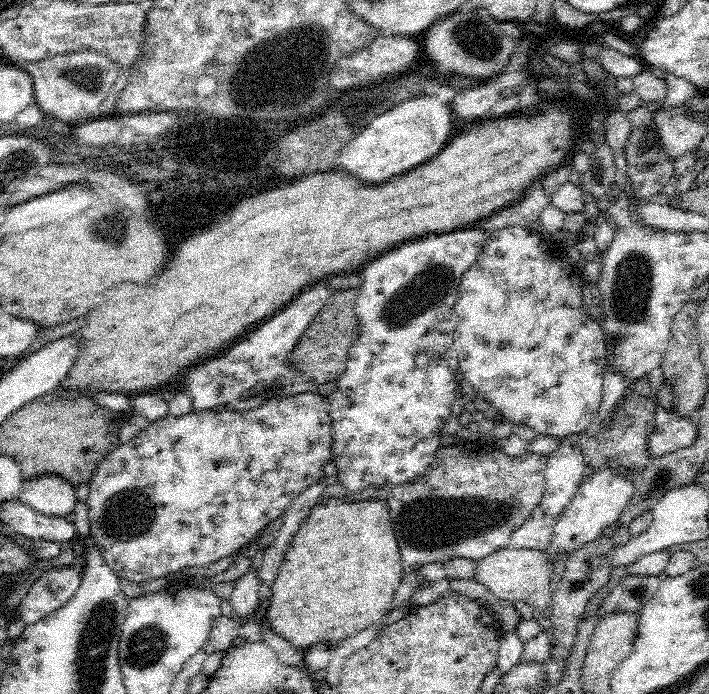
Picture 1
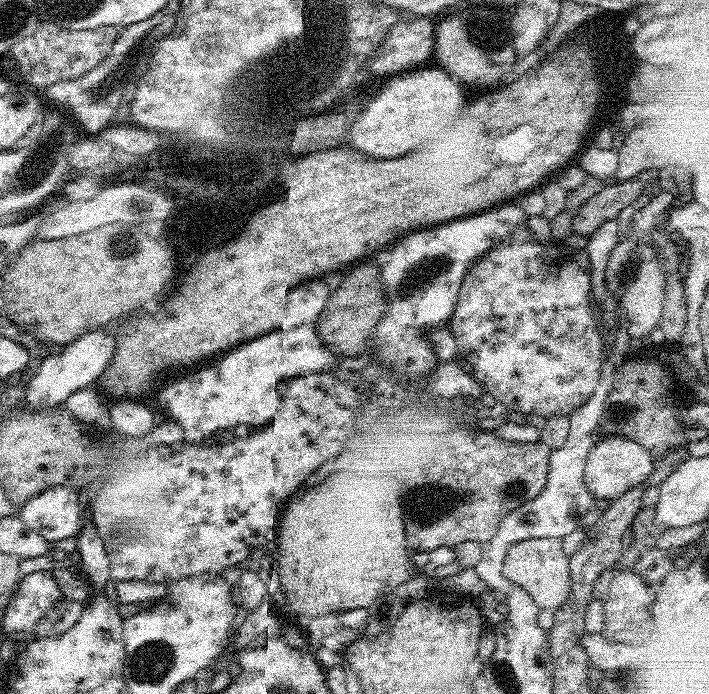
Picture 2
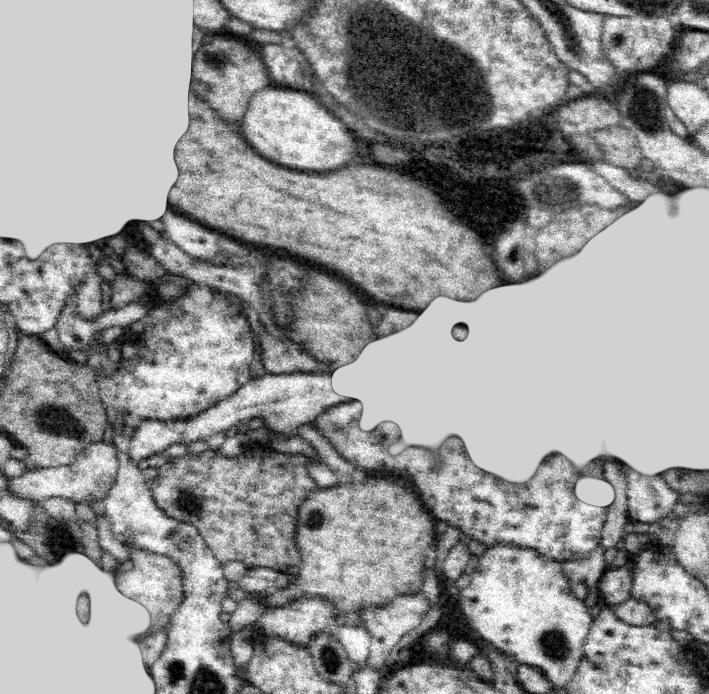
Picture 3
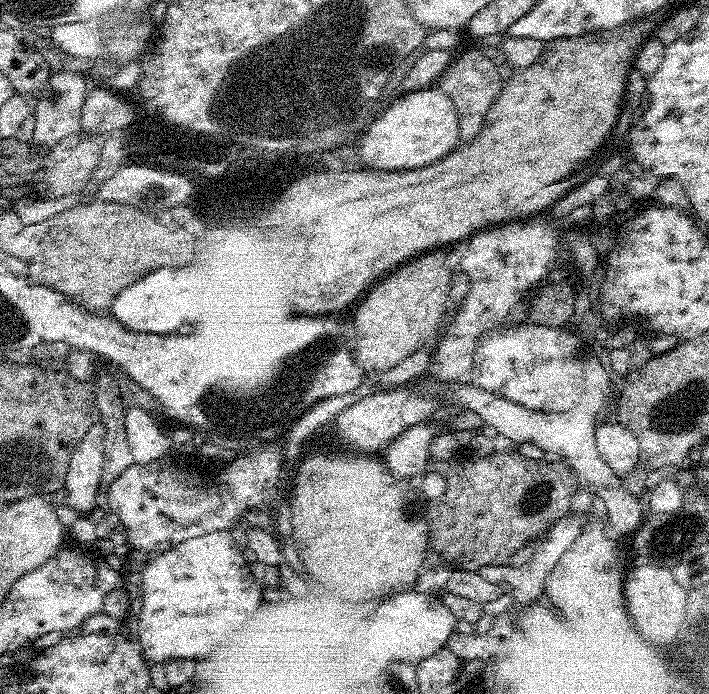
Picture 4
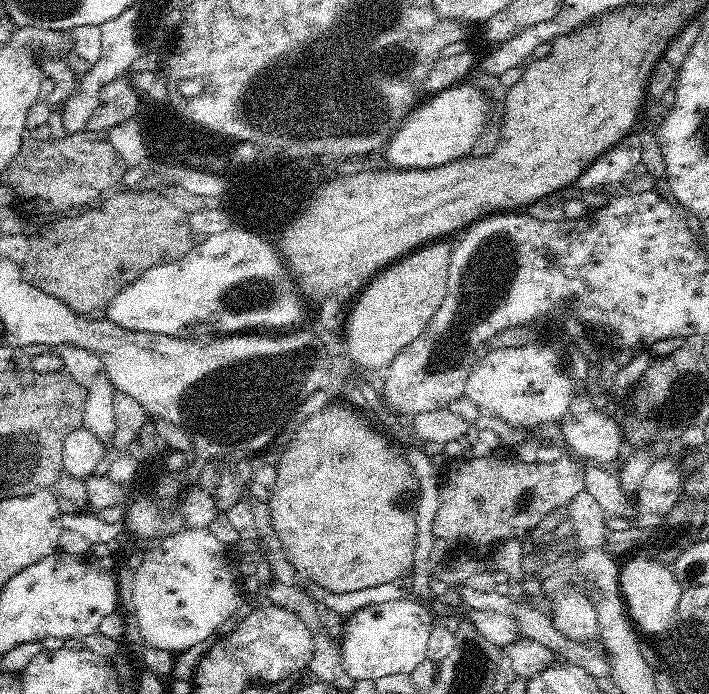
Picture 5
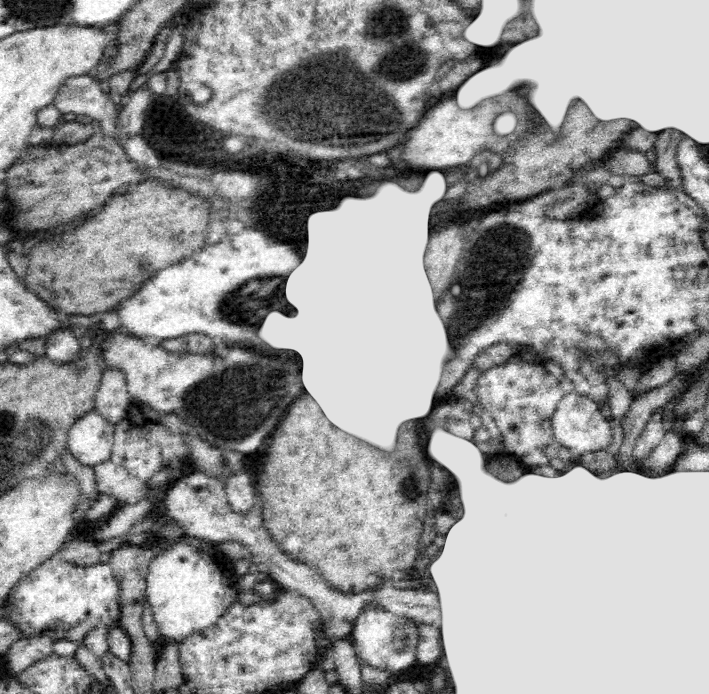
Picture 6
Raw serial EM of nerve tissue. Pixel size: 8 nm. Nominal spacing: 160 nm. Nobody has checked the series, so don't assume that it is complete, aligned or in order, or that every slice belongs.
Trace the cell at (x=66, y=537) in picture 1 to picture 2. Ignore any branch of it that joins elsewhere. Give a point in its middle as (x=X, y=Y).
(x=13, y=536)

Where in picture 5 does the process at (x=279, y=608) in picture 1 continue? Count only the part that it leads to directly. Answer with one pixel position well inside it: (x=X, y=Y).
(x=345, y=502)

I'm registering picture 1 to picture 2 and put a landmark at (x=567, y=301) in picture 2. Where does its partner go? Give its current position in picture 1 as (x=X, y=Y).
(x=566, y=319)

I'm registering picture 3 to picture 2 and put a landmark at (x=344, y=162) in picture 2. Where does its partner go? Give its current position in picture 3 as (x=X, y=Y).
(x=365, y=180)

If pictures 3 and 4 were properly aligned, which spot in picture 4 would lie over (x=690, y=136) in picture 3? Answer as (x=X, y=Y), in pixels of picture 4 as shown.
(x=5, y=138)

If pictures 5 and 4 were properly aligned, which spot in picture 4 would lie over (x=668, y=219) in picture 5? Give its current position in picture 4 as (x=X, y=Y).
(x=681, y=217)

